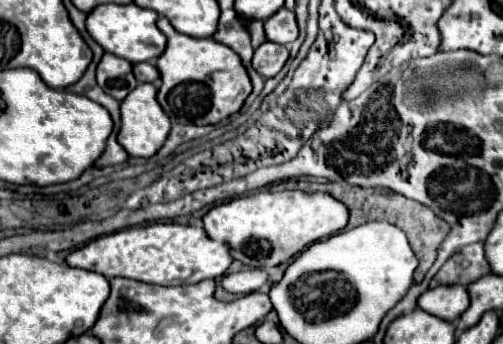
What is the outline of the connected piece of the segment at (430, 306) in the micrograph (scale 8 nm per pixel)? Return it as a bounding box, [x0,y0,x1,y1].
[418,286,468,322]

